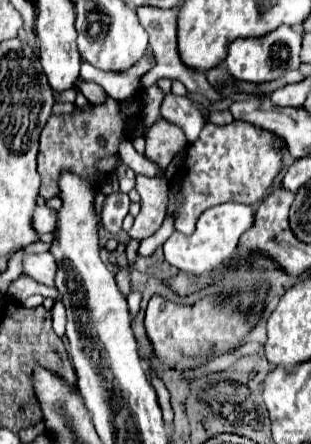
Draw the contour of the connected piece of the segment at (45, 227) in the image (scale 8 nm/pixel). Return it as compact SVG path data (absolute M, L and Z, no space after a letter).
M45 205L37 207L35 213L33 213L33 219L31 219L31 225L37 233L51 233L55 229L55 209L49 209Z

